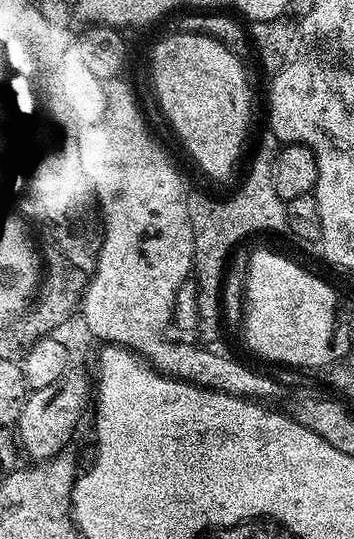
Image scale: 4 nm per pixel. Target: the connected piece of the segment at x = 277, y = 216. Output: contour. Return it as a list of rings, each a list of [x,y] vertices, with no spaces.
[[[270,132],[260,142],[260,151],[252,162],[252,171],[244,182],[244,187],[233,198],[224,198],[219,202],[208,194],[189,193],[188,211],[194,232],[194,282],[200,291],[196,294],[196,310],[200,313],[200,334],[203,341],[212,344],[220,330],[220,285],[224,282],[224,269],[228,266],[228,257],[232,249],[243,238],[251,234],[260,234],[263,230],[284,230],[288,224],[288,207],[278,196],[276,187],[276,163],[280,156],[282,143]]]

